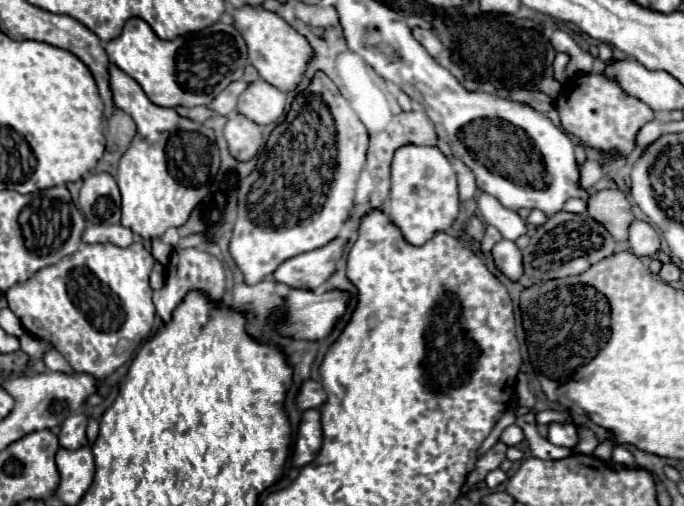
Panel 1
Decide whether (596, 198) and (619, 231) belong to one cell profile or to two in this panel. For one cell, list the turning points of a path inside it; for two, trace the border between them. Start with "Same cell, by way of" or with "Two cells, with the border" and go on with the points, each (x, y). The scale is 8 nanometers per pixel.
Same cell, by way of (610, 215)

